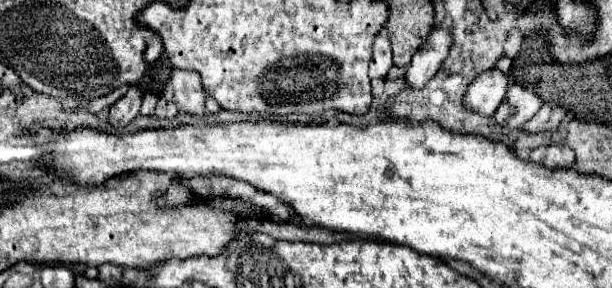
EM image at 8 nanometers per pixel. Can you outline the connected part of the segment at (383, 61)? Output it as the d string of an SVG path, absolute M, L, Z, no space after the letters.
M377 34L375 44L373 44L373 58L369 64L369 78L381 78L385 80L389 70L393 66L391 60L391 46L389 46L389 38L387 34Z

